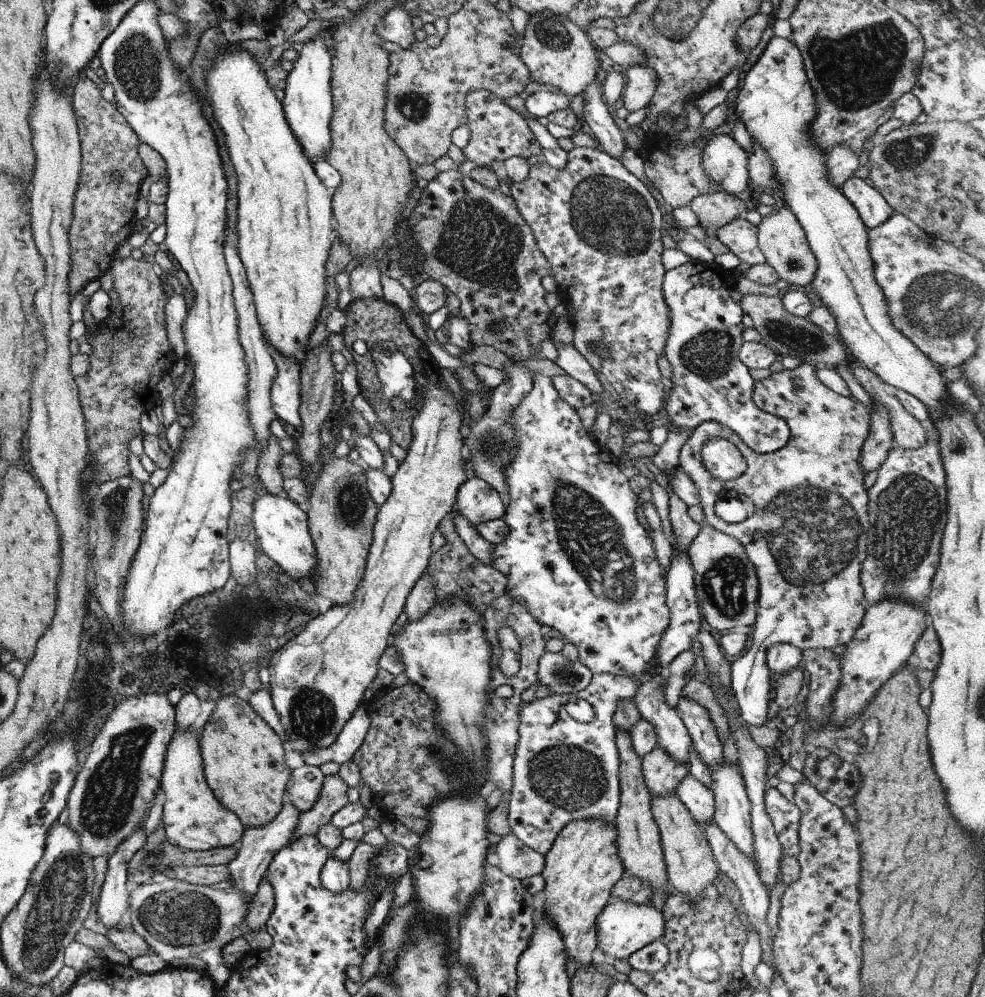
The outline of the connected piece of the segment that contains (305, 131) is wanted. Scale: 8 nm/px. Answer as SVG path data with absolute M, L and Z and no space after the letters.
M319 37L304 43L298 53L300 56L293 62L294 68L289 72L284 99L281 100L284 116L292 128L292 134L302 144L306 158L324 158L332 143L332 136L330 136L330 120L334 112L331 95L332 52Z

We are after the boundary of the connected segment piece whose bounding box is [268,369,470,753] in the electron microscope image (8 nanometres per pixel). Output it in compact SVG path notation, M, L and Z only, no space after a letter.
M437 369L433 371L431 380L424 385L428 386L428 388L426 388L424 402L422 402L424 406L420 408L420 412L418 412L418 414L416 414L416 418L414 418L412 426L414 432L412 444L410 444L406 458L404 458L402 463L399 465L398 472L396 472L396 474L394 474L391 478L392 489L390 496L388 496L388 500L386 500L385 504L382 504L382 506L379 507L373 529L373 542L369 550L364 578L360 582L360 586L355 590L354 598L351 600L351 603L334 605L324 614L318 614L316 618L309 620L299 632L295 635L289 636L287 643L283 646L280 652L275 652L271 656L271 662L268 669L271 674L269 677L269 683L272 688L270 688L269 692L273 700L274 708L279 714L282 726L284 726L284 730L286 730L289 736L288 741L283 741L283 747L286 751L308 751L313 753L316 749L328 748L336 742L343 726L348 722L352 713L360 706L360 702L362 702L364 697L363 692L369 687L369 684L372 684L372 680L374 680L374 677L378 672L378 660L380 660L380 656L384 654L384 649L388 646L390 638L392 638L392 633L394 632L394 628L392 626L394 626L394 622L398 620L398 616L400 616L402 611L405 610L407 596L410 594L412 587L415 586L416 582L420 579L420 576L422 576L422 574L426 571L426 566L428 566L430 556L433 552L431 549L431 539L434 532L439 529L440 522L455 510L458 488L460 488L460 486L470 478L470 475L467 472L464 472L464 460L462 460L464 456L465 435L463 428L465 426L463 398L461 399L461 402L458 402L458 398L452 394L452 390L448 388L448 386L442 381L441 377L437 374Z

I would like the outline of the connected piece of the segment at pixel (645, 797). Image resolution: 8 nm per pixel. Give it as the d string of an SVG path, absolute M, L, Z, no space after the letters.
M617 730L615 737L620 757L621 799L615 822L619 857L625 866L626 874L636 875L651 884L653 896L648 901L648 904L654 905L658 910L662 911L662 904L672 891L672 888L667 878L667 866L663 857L659 830L651 811L651 794L641 769L642 760L632 746L631 734L628 731Z

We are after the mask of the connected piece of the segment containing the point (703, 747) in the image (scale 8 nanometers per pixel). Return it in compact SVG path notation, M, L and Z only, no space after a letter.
M680 696L676 706L690 738L691 744L700 754L702 762L711 771L716 765L719 765L724 757L722 755L722 743L716 734L714 723L708 715L706 707L702 707L693 699Z

